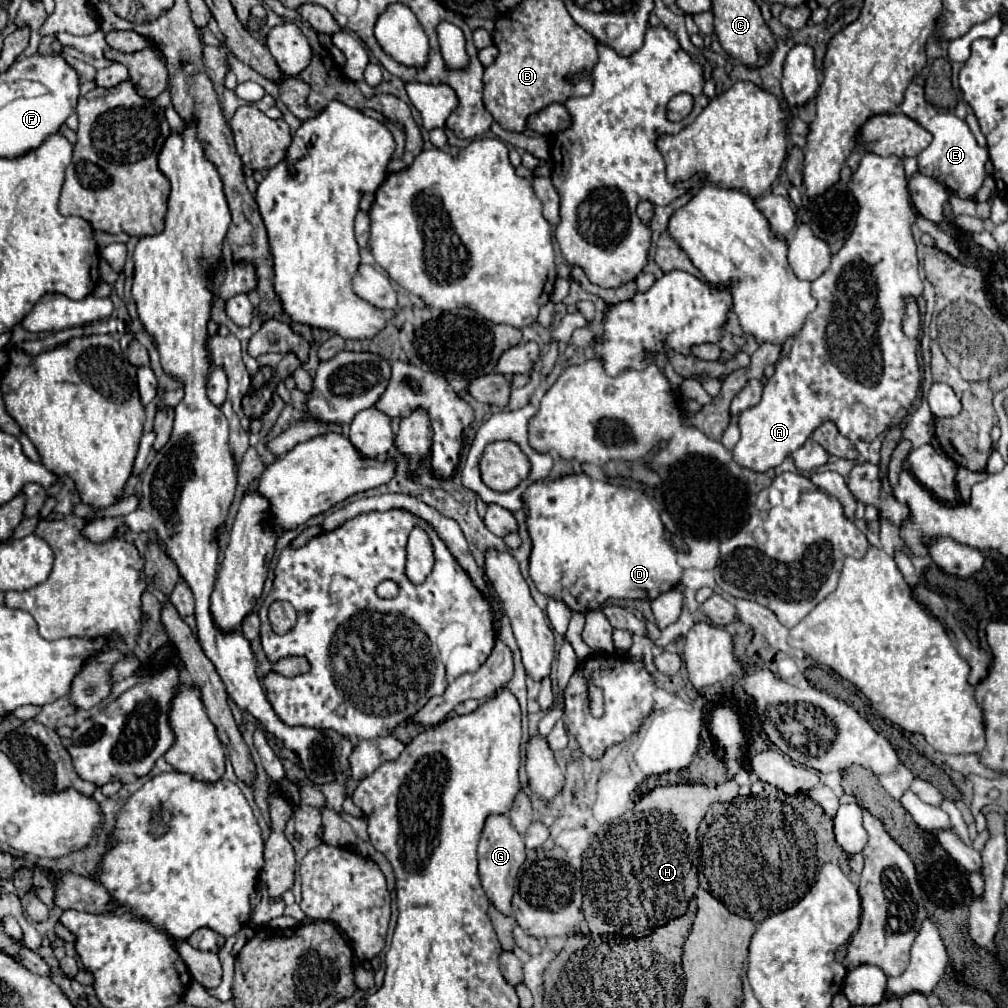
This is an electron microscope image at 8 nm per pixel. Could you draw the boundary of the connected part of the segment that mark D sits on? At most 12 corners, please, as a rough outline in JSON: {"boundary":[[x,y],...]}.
{"boundary":[[641,489],[523,493],[529,577],[575,613],[683,577]]}

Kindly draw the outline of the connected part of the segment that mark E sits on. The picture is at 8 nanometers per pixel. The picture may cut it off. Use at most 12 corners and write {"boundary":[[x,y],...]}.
{"boundary":[[909,83],[899,111],[933,135],[923,175],[967,201],[987,175],[969,125]]}

